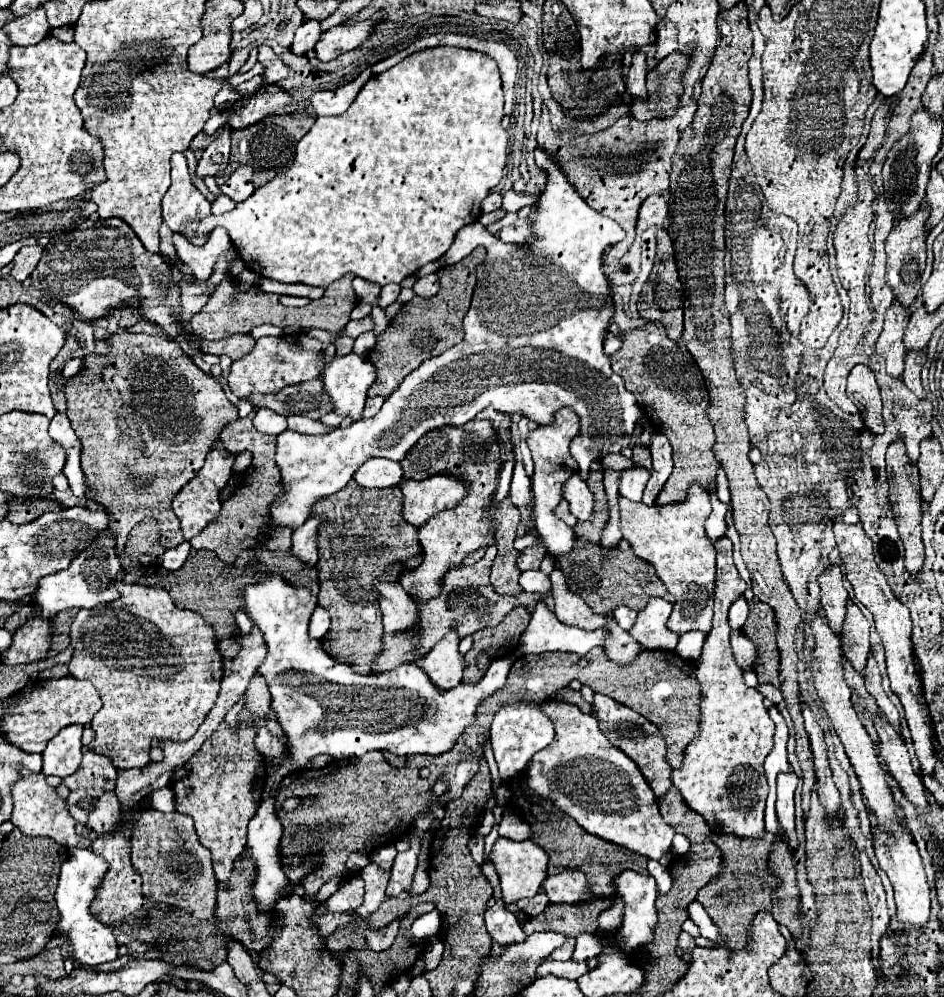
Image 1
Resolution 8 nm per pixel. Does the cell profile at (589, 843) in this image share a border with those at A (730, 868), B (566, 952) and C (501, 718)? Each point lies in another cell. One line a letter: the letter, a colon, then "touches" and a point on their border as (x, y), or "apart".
A: apart
B: apart
C: touches (514, 776)

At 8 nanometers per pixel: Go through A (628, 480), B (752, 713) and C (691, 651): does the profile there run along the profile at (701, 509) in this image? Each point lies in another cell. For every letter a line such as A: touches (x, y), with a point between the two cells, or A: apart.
A: touches (629, 499)
B: touches (714, 586)
C: touches (694, 630)

